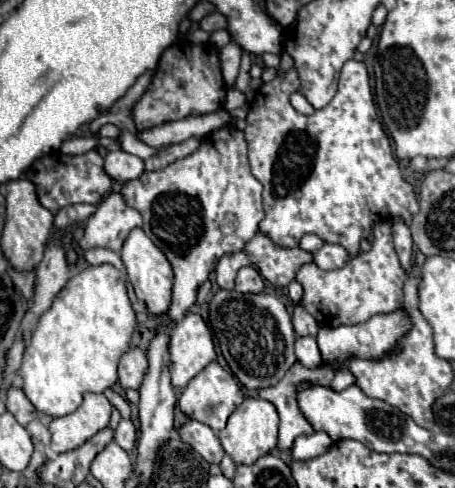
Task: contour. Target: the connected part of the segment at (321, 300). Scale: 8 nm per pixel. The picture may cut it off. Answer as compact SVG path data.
M381 220L373 228L373 248L359 252L343 268L321 270L315 262L299 268L295 280L303 286L301 306L317 320L319 326L341 326L367 322L375 314L385 314L401 308L403 284L407 274L403 272L399 258L391 242L391 222Z

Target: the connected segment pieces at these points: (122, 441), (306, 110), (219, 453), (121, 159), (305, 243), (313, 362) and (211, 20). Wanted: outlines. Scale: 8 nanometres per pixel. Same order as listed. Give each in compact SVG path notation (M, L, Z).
M121 420L117 430L115 430L115 442L123 450L131 452L135 448L135 440L137 440L137 428L133 426L133 422L131 420Z
M295 92L291 96L291 104L293 108L295 108L297 112L301 112L301 114L311 114L311 112L313 112L313 106L311 106L299 92Z
M195 420L185 422L183 428L179 430L179 436L187 444L191 444L193 450L199 452L209 464L219 464L221 458L225 456L217 434L209 426L205 426L201 422L195 422Z
M111 150L107 152L105 156L105 172L125 184L127 180L133 180L133 178L139 178L143 172L145 172L145 166L143 166L143 160L133 156L133 154L127 154L125 150Z
M306 234L299 241L299 247L309 252L315 252L324 245L324 242L316 235Z
M303 336L295 340L295 354L297 360L305 366L305 368L319 368L319 364L323 364L317 342L313 336Z
M213 12L213 14L205 16L205 18L199 22L199 26L201 26L205 32L215 32L215 30L219 30L219 28L227 28L227 18L225 18L221 12Z

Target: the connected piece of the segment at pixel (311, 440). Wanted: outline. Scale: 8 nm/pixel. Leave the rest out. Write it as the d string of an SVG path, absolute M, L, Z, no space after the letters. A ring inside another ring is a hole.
M313 432L311 436L299 436L291 448L293 460L311 460L327 452L333 440L325 432Z

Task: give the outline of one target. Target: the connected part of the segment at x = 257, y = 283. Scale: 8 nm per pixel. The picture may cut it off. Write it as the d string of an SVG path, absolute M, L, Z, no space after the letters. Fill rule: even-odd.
M251 266L241 268L237 274L237 280L235 280L235 290L241 294L261 294L263 292L261 274Z

